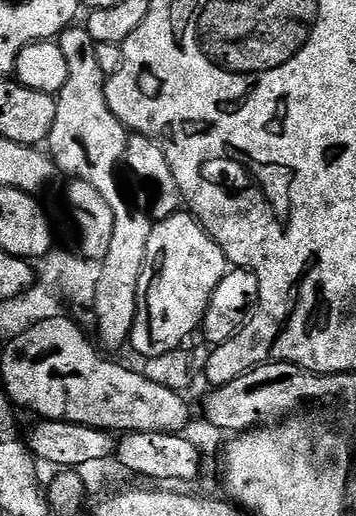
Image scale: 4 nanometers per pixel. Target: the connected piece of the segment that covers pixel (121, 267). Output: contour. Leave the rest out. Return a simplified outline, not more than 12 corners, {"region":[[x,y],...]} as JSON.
{"region":[[86,26],[58,36],[69,77],[46,146],[105,201],[93,304],[104,352],[128,346],[150,214],[119,196],[129,132]]}

